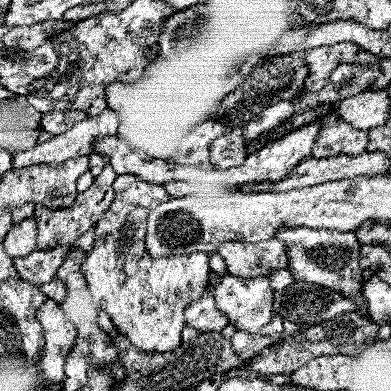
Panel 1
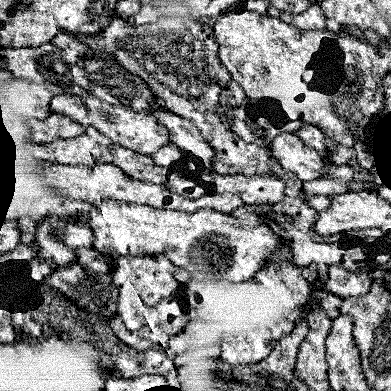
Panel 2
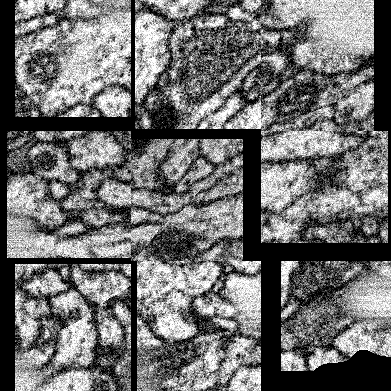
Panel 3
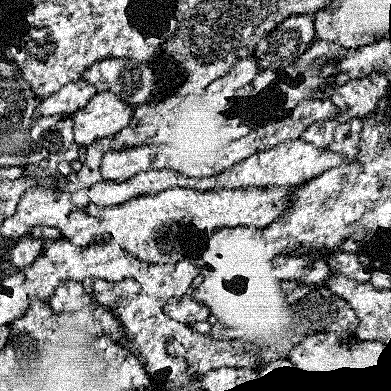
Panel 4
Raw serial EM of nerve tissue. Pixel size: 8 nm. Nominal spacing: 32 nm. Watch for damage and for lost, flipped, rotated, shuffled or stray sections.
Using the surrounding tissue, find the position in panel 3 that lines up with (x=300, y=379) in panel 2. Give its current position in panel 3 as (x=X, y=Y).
(x=126, y=360)

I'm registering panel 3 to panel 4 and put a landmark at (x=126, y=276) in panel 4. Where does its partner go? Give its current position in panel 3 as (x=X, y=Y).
(x=107, y=268)

